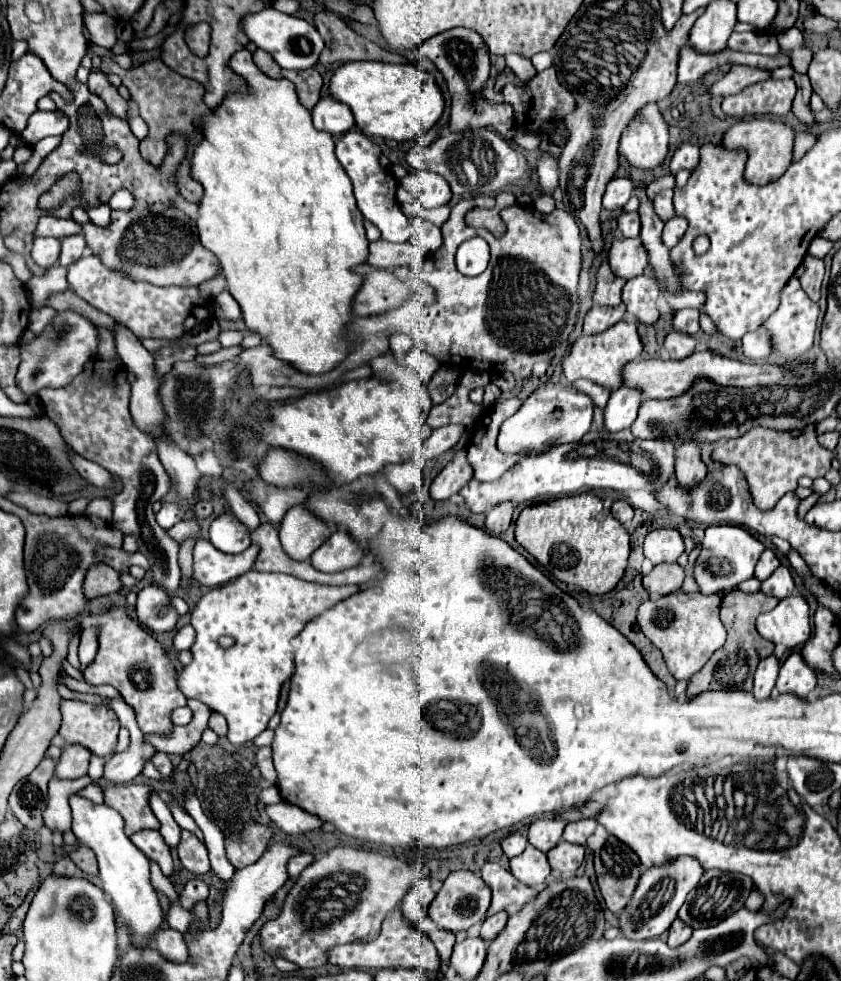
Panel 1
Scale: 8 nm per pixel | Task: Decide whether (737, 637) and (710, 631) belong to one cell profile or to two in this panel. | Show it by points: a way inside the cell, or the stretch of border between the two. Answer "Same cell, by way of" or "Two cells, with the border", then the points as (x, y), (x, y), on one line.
Two cells, with the border (688, 681), (706, 665), (712, 654), (719, 650), (727, 640), (727, 630), (724, 624), (722, 624), (719, 615), (721, 599)

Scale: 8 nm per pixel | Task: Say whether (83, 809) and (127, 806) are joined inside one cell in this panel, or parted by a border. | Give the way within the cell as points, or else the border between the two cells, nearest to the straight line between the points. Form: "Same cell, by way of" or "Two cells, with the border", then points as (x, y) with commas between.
Two cells, with the border (103, 803), (120, 813), (125, 822), (125, 833), (130, 837)

